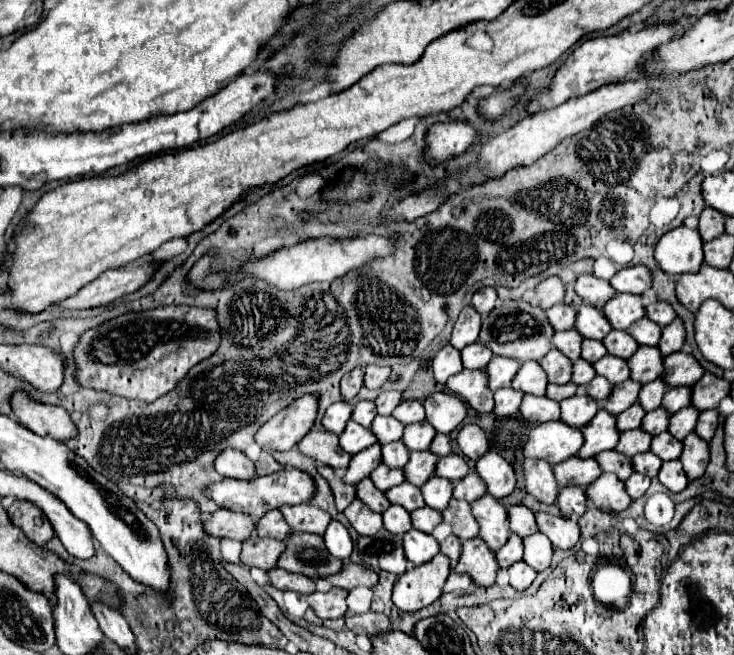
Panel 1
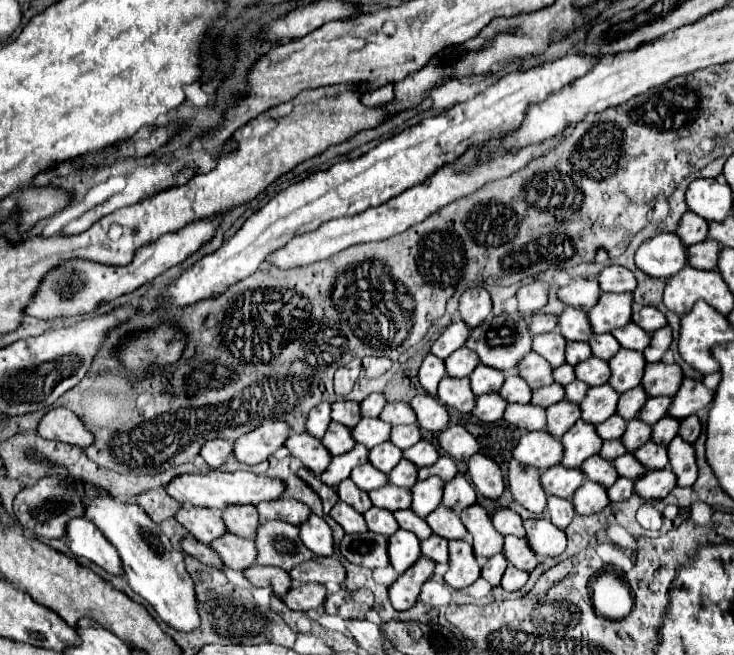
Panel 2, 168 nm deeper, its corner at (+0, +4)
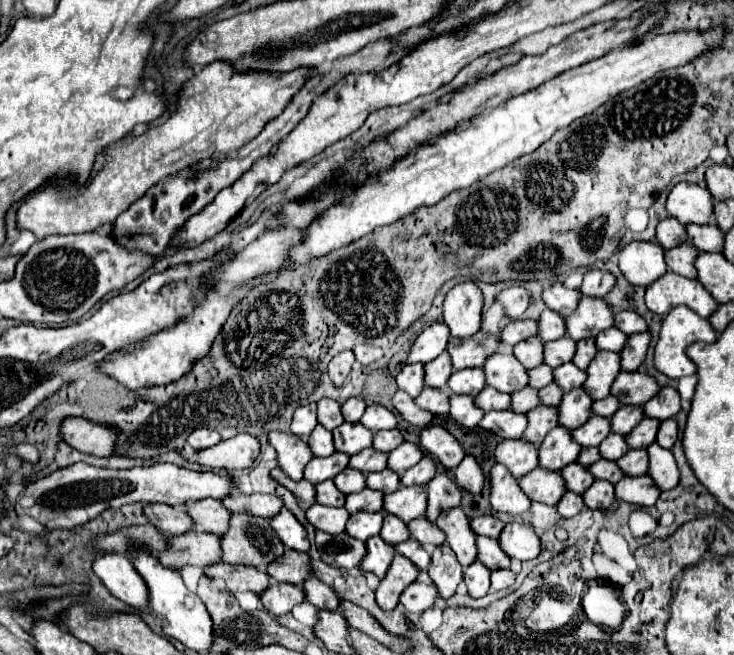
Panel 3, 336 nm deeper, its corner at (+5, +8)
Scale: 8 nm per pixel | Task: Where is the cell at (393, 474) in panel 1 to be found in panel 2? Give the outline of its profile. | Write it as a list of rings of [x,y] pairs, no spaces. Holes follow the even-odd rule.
[[[363,464],[353,468],[351,476],[349,476],[363,492],[371,492],[375,488],[381,488],[387,484],[387,476],[383,472],[379,472],[377,468],[373,468],[371,464]]]

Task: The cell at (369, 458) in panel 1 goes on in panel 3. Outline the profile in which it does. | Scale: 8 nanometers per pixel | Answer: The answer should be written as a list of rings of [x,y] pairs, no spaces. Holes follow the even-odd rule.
[[[334,452],[328,458],[314,458],[308,468],[304,468],[304,478],[312,484],[320,484],[328,478],[336,478],[346,466],[348,466],[350,454],[344,452]]]

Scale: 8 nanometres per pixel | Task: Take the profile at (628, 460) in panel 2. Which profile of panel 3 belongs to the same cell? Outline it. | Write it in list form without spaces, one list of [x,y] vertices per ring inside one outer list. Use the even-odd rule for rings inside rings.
[[[606,458],[598,460],[596,464],[592,464],[590,466],[590,472],[596,474],[596,478],[608,480],[612,484],[616,484],[616,482],[620,482],[624,478],[624,472],[620,470],[620,466],[614,460],[606,460]]]

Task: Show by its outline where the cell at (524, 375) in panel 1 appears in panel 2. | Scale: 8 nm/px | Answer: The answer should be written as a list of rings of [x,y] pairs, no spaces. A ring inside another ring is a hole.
[[[515,374],[515,376],[509,376],[509,378],[503,382],[499,394],[501,394],[509,404],[513,404],[513,402],[517,402],[517,404],[529,404],[529,400],[531,400],[531,388],[529,388],[527,382],[525,382],[523,378],[519,378],[517,374]]]

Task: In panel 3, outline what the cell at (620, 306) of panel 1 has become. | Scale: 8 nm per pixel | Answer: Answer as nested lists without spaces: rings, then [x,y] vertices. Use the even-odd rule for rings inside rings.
[[[584,296],[576,312],[572,312],[566,318],[566,324],[568,324],[568,336],[574,340],[582,340],[582,338],[596,336],[604,328],[612,328],[614,312],[604,298]]]

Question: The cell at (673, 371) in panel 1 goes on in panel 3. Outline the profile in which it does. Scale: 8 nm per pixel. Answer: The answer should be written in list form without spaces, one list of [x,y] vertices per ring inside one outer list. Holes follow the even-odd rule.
[[[620,372],[612,384],[612,394],[618,396],[622,404],[646,404],[652,396],[660,392],[660,384],[654,376],[642,372]]]

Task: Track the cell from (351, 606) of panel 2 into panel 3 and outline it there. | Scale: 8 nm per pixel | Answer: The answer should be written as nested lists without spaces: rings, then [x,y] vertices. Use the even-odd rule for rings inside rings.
[[[316,576],[310,578],[308,582],[304,582],[302,588],[304,588],[304,592],[306,592],[306,598],[308,598],[314,606],[318,606],[318,608],[322,608],[322,610],[338,610],[338,608],[340,608],[342,598],[334,592],[334,588],[330,588],[328,584],[320,582]]]

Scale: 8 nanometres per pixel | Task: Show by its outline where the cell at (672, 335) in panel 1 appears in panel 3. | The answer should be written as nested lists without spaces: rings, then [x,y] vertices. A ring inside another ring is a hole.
[[[642,332],[642,334],[632,334],[628,344],[622,350],[622,370],[638,370],[638,366],[644,362],[648,346],[650,346],[652,334],[650,332]]]

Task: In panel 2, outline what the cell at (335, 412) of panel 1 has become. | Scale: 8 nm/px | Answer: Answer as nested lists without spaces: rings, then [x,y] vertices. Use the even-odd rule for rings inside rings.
[[[321,402],[317,404],[317,408],[313,408],[307,416],[307,434],[315,436],[315,438],[323,438],[327,426],[331,422],[331,404],[329,402]]]

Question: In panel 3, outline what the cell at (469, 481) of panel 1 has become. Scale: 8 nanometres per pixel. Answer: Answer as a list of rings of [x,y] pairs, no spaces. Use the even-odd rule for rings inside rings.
[[[438,474],[434,480],[428,482],[428,510],[426,518],[436,520],[444,510],[456,508],[462,502],[460,486],[448,478],[446,474]]]

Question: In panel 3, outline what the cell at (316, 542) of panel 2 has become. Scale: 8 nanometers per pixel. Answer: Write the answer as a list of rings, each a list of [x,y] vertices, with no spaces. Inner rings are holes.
[[[282,508],[280,514],[274,516],[270,522],[272,522],[276,536],[280,536],[280,540],[284,540],[284,544],[288,548],[298,550],[298,552],[310,550],[310,540],[308,540],[306,528],[298,522],[298,518],[288,508]]]

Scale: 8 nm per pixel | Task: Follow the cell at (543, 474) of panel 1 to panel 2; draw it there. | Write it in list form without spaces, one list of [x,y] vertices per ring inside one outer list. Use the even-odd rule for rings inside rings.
[[[509,460],[507,484],[513,500],[517,500],[531,514],[541,514],[547,506],[547,494],[539,484],[539,476],[541,472],[537,468],[521,466],[517,460]]]

